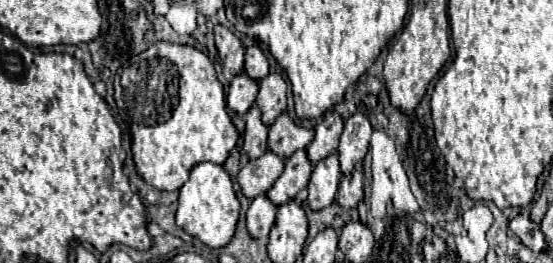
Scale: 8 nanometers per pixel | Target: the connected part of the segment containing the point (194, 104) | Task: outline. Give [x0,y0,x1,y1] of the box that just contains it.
[115,42,239,190]

